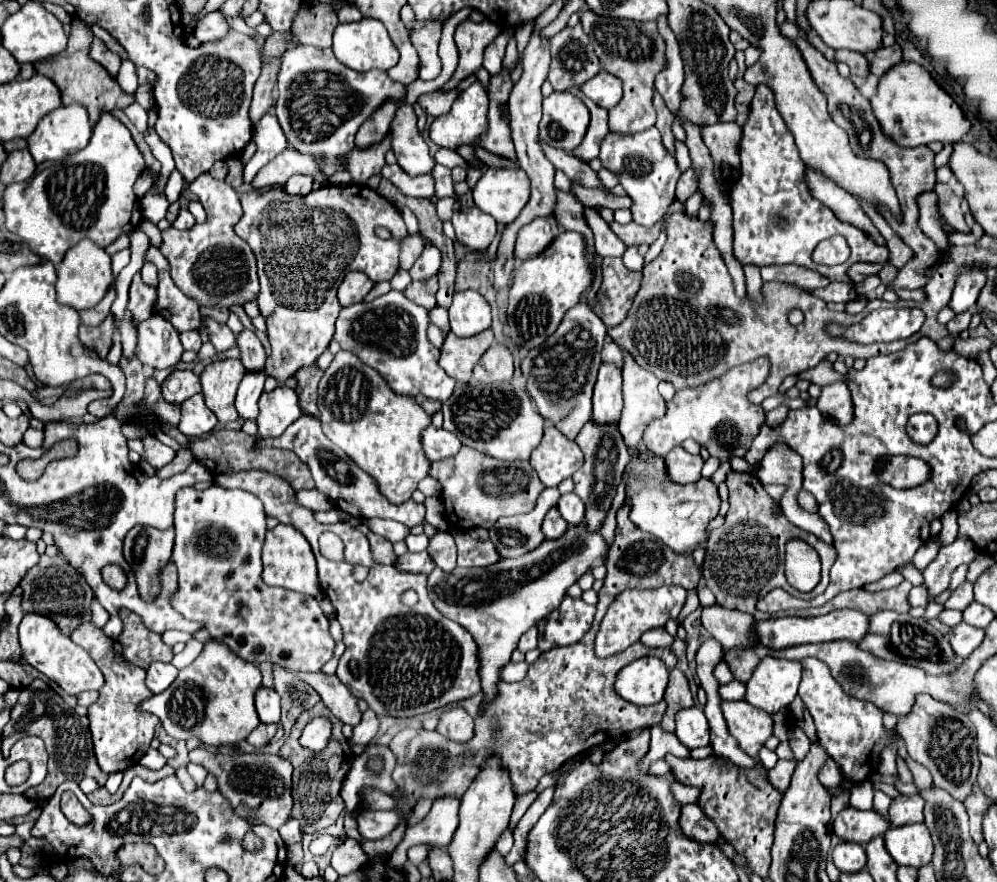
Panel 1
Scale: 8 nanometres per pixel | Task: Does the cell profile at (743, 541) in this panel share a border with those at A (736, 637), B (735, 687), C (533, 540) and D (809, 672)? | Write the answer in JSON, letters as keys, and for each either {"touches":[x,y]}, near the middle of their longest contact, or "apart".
{"A":{"touches":[738,610]},"B":"apart","C":"apart","D":"apart"}

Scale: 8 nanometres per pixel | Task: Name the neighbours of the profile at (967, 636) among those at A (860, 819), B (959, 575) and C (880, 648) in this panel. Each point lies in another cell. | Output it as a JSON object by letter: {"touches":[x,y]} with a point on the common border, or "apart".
{"A":"apart","B":"apart","C":{"touches":[950,645]}}

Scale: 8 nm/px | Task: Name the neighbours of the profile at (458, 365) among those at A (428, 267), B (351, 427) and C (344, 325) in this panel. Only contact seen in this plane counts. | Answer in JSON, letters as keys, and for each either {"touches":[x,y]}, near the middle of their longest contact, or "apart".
{"A":"apart","B":"apart","C":{"touches":[444,370]}}

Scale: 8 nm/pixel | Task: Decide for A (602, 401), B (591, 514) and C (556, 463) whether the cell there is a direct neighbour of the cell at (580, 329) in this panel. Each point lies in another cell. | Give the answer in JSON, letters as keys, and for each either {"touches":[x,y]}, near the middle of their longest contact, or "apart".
{"A":{"touches":[593,390]},"B":{"touches":[581,428]},"C":{"touches":[560,431]}}

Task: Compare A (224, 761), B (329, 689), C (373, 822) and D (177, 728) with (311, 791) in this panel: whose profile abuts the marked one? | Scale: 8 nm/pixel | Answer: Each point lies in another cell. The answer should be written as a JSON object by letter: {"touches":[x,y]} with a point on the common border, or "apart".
{"A":{"touches":[291,781]},"B":{"touches":[331,712]},"C":"apart","D":"apart"}

